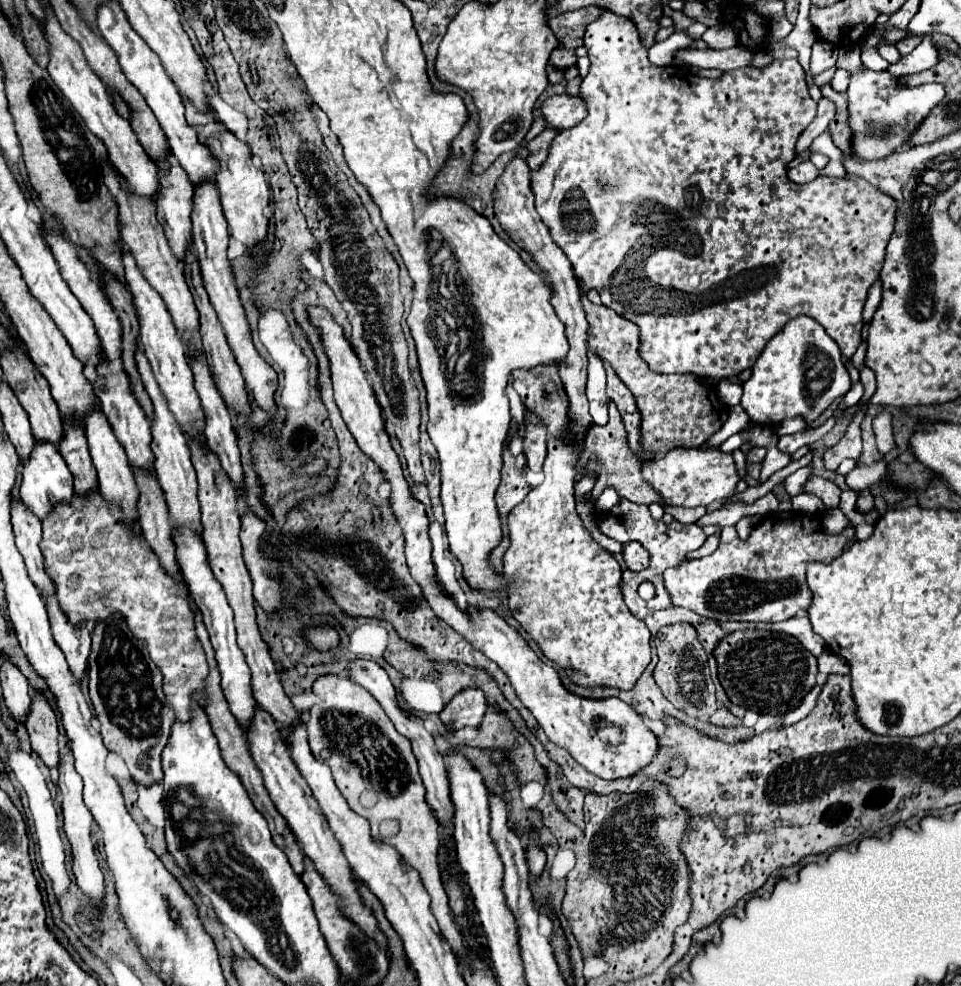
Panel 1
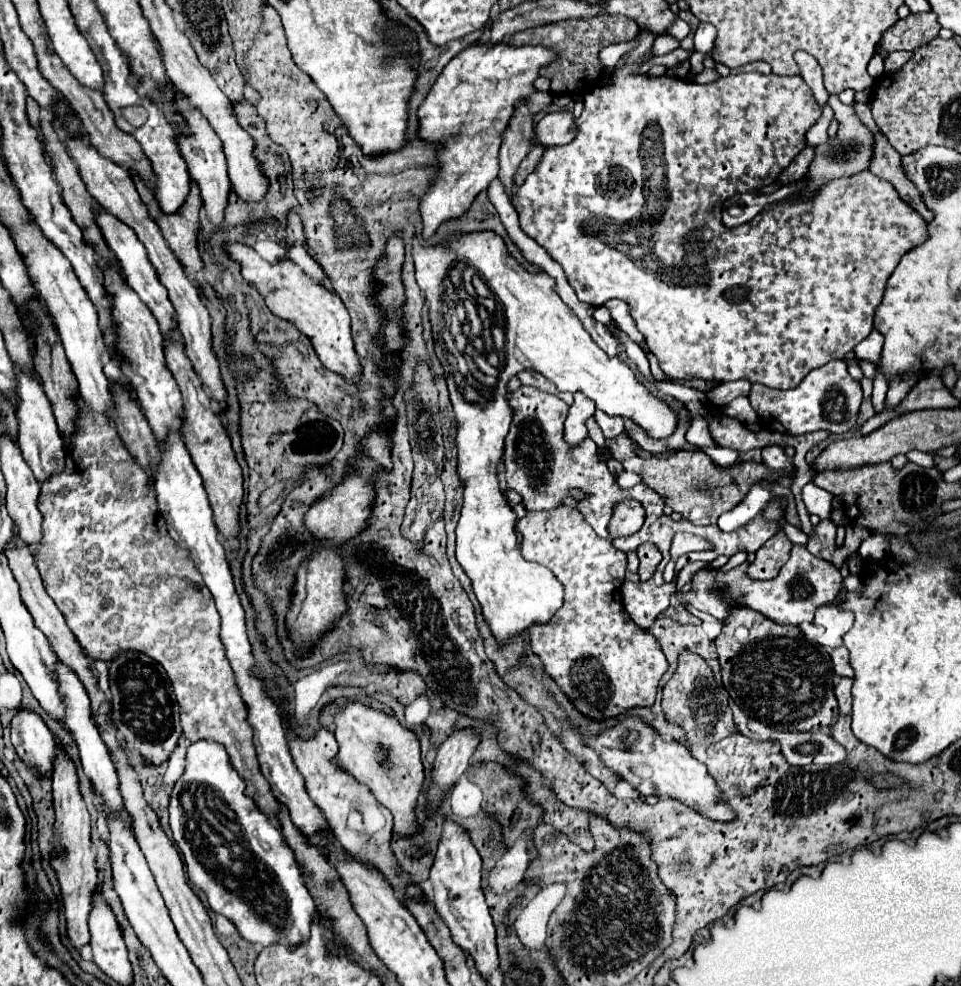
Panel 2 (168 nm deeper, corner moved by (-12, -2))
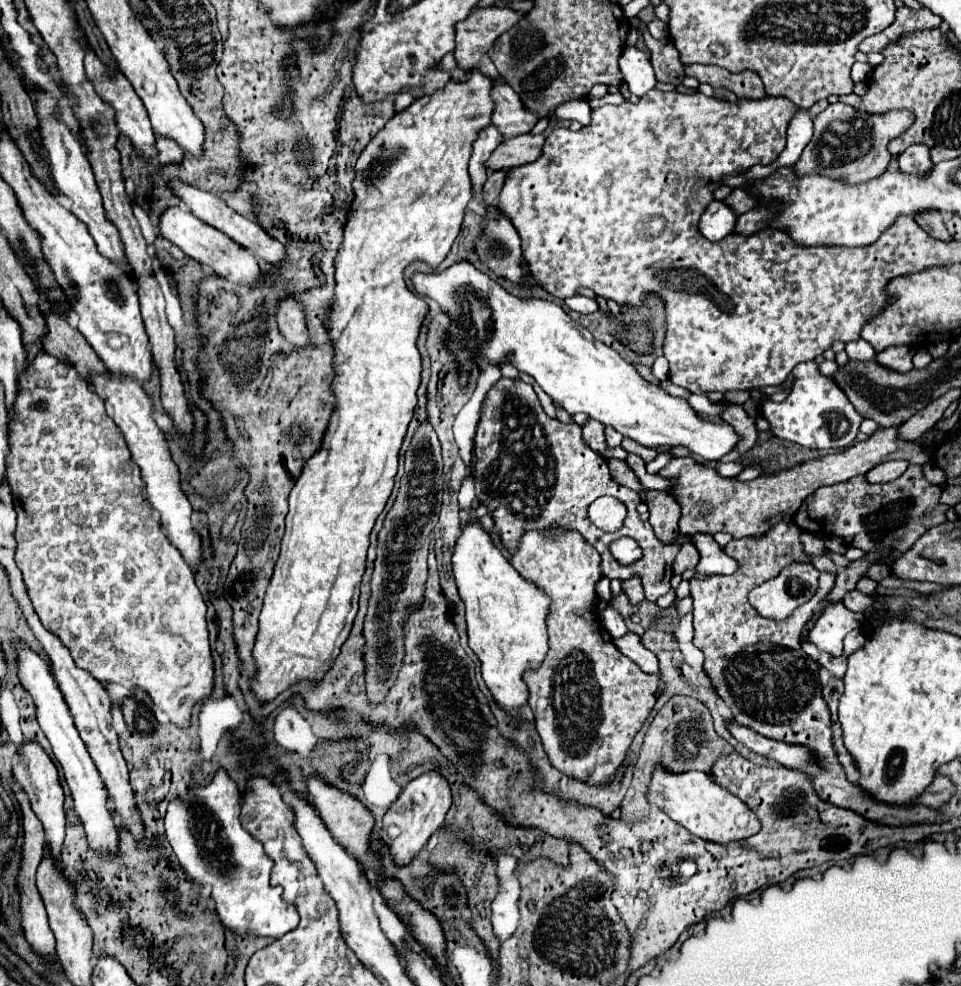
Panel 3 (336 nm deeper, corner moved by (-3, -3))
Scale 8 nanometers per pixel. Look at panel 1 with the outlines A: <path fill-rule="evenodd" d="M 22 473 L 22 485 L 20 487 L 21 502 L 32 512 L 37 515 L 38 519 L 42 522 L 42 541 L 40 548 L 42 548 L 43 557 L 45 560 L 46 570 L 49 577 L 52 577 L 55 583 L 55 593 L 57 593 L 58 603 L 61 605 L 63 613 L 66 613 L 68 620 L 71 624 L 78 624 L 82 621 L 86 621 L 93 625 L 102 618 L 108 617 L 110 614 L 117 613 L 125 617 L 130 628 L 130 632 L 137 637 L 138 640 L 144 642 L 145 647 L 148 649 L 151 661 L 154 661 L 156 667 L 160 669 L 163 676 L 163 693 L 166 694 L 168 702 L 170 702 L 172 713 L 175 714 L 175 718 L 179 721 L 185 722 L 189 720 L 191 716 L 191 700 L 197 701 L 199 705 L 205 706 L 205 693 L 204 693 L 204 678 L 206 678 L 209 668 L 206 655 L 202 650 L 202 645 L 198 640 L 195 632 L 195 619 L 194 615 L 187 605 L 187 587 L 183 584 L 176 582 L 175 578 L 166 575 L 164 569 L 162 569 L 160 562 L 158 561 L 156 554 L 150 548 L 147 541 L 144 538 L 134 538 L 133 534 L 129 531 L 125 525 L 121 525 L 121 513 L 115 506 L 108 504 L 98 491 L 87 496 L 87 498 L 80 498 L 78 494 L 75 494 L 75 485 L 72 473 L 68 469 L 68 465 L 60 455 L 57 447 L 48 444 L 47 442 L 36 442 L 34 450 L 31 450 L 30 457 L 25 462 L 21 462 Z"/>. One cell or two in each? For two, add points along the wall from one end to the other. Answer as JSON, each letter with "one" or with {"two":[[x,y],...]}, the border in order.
{"A":{"two":[[74,493],[69,502],[58,503],[41,520]]}}

